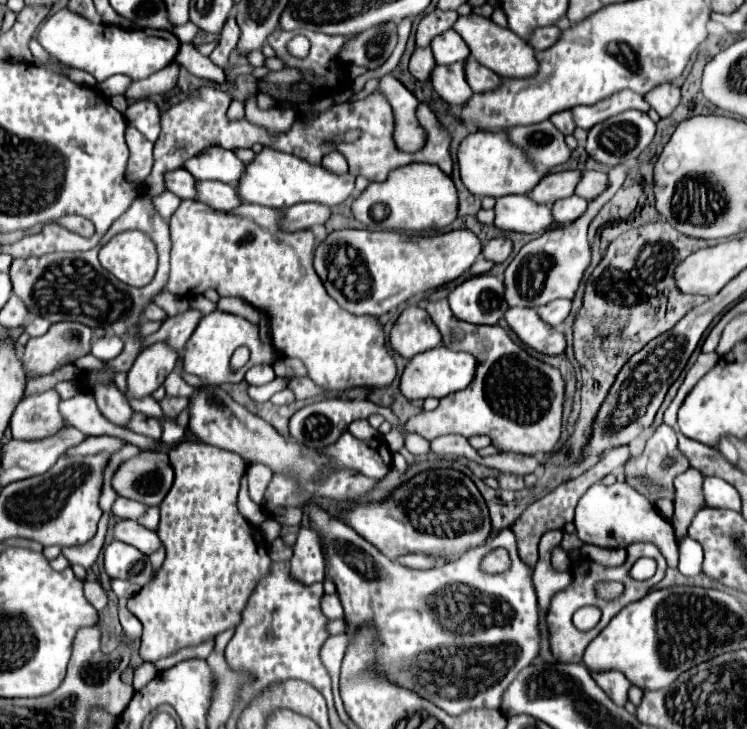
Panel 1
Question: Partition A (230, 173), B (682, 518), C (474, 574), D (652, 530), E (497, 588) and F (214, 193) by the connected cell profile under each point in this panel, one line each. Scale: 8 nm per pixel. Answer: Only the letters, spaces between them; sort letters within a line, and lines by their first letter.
A
B
C E
D
F

